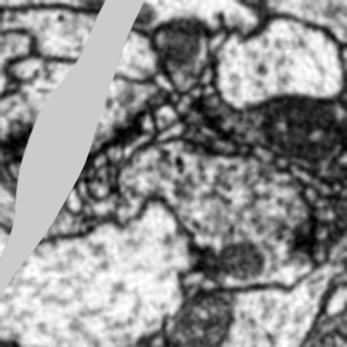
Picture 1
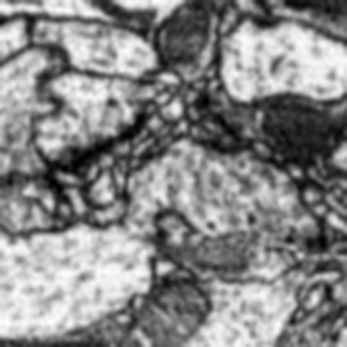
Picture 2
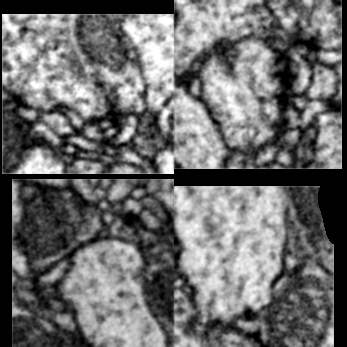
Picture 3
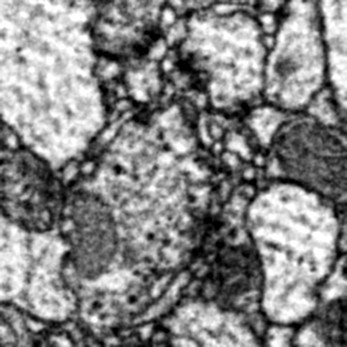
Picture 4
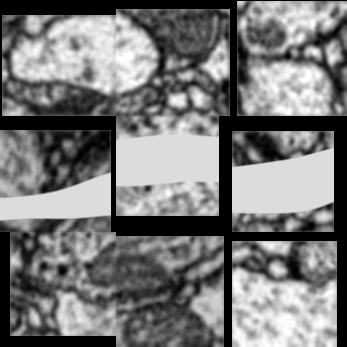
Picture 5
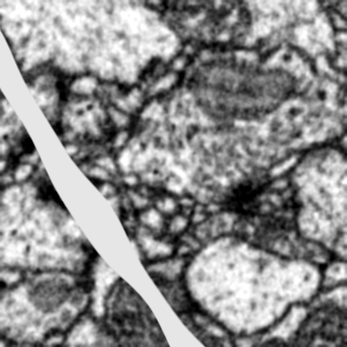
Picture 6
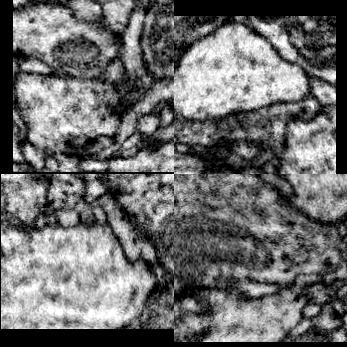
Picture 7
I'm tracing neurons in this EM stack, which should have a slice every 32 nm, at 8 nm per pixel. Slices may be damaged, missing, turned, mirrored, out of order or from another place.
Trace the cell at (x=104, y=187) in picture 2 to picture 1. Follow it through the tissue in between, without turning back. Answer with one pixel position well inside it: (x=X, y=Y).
(x=99, y=185)

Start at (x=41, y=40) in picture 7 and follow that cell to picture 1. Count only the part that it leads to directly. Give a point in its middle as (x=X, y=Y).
(x=62, y=34)

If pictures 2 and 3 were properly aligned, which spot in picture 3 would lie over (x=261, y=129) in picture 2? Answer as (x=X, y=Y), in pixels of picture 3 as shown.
(x=169, y=265)

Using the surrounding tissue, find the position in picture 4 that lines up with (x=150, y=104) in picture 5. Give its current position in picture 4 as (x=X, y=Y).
(x=232, y=188)

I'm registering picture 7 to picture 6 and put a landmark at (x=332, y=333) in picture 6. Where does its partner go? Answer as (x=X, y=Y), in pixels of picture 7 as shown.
(x=321, y=34)

